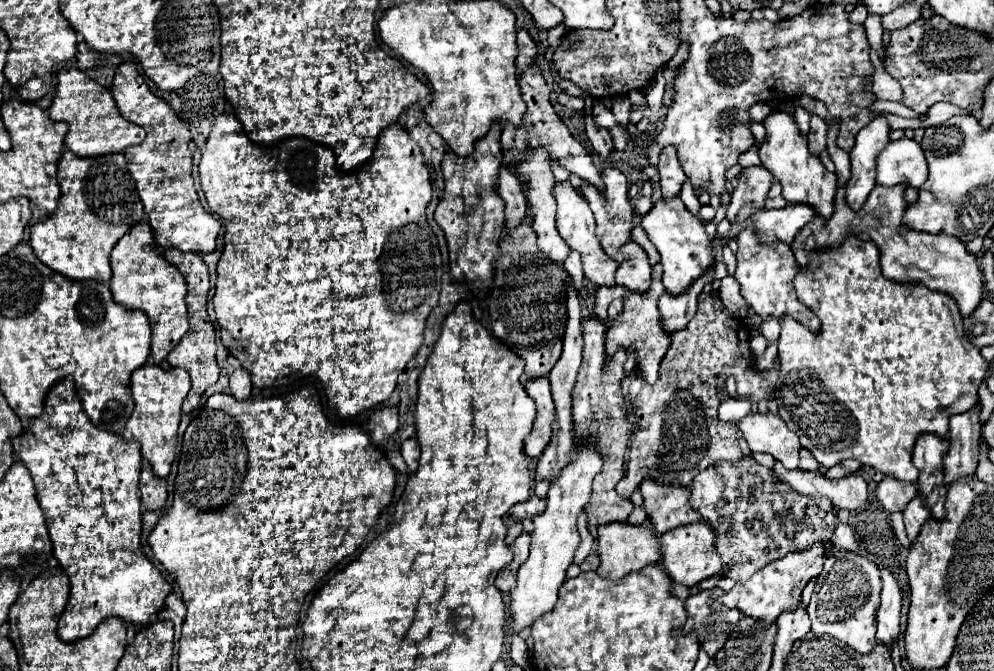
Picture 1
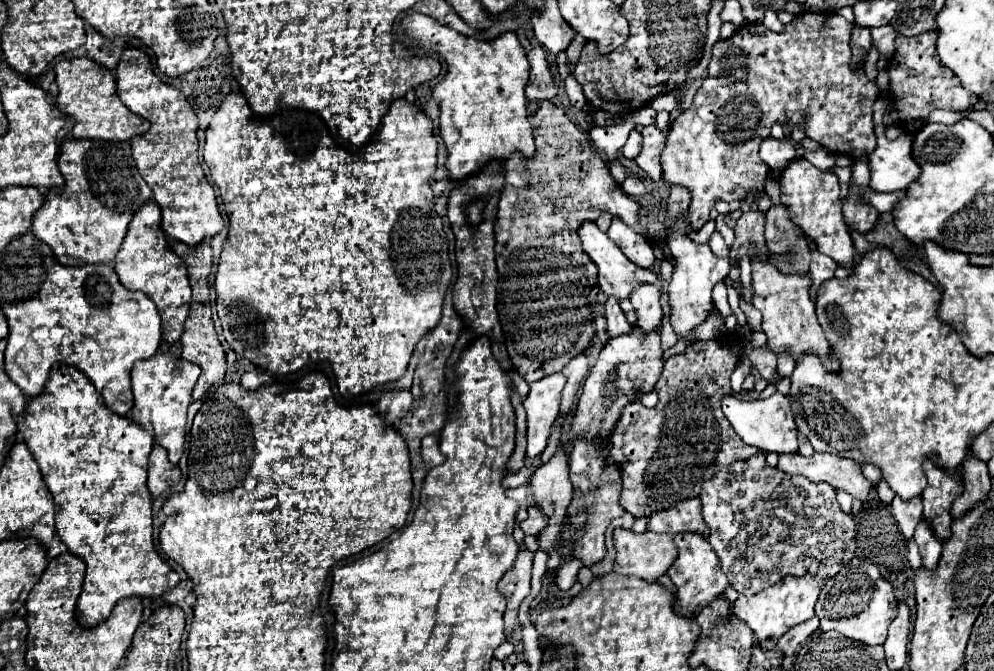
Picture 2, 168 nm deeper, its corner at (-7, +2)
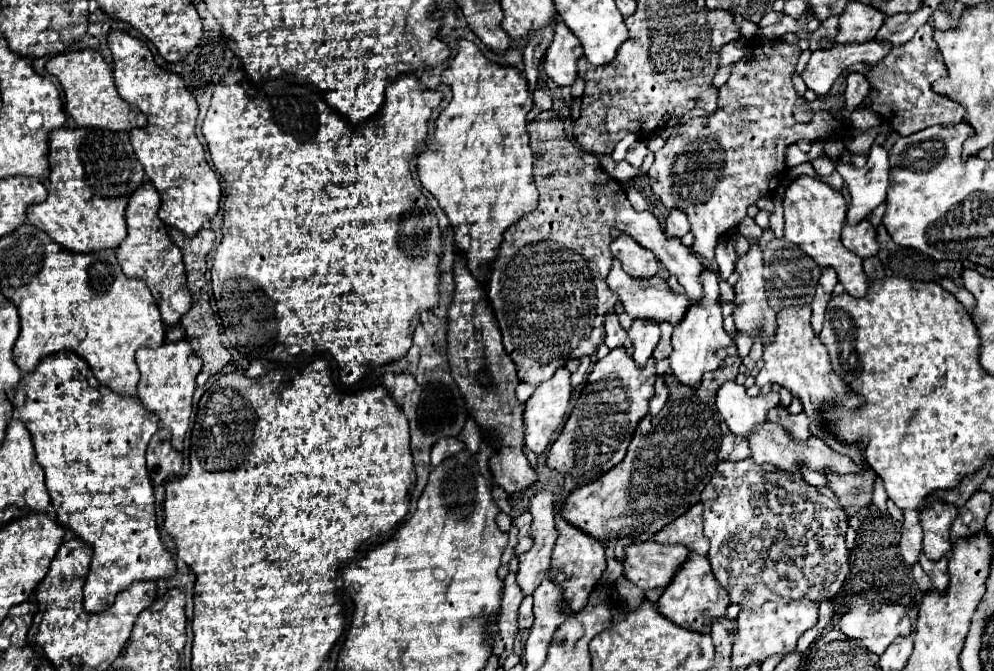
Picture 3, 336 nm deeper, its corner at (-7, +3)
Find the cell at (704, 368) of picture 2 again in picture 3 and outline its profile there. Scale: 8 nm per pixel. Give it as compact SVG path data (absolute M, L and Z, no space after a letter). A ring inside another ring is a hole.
M726 359L720 369L704 373L700 385L694 387L680 385L672 373L664 373L662 379L670 395L662 411L644 417L636 427L628 453L616 469L588 485L576 487L566 497L564 519L600 541L620 533L634 537L634 543L642 543L696 505L718 463L750 457L748 439L736 437L724 425L714 403L716 391L724 381L736 379L738 367L740 359Z

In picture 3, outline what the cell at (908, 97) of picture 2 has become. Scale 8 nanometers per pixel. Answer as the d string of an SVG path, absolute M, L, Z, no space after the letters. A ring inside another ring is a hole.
M930 23L922 25L908 43L894 45L888 57L884 57L882 63L874 65L866 75L870 87L878 89L880 93L870 107L900 135L912 135L930 125L960 123L964 119L964 107L958 101L938 95L932 89L932 83L936 79L946 77L946 65L940 57L936 41L932 39L932 31L934 27Z

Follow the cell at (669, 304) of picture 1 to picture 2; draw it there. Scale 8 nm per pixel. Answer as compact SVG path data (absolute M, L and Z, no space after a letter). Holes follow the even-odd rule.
M662 302L662 310L664 310L664 322L662 322L662 330L660 330L660 336L662 336L662 350L668 350L668 348L672 348L672 346L678 342L678 338L676 338L676 332L672 330L672 326L670 326L666 302Z

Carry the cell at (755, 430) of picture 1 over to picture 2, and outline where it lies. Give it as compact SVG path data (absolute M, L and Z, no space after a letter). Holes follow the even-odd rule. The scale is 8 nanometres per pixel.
M774 392L768 398L760 400L742 400L738 396L728 396L722 402L722 412L726 414L728 422L736 430L736 434L750 446L760 448L762 452L776 452L776 454L796 454L798 452L798 430L794 422L794 412L790 408L790 400Z

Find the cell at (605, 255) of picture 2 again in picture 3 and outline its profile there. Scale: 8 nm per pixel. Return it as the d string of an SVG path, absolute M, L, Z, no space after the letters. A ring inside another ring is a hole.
M612 259L612 269L606 277L608 287L620 297L624 311L632 317L632 319L654 319L654 321L670 321L672 325L676 325L686 309L688 309L688 297L686 295L678 295L674 293L668 283L662 277L650 277L650 279L636 279L636 277L628 277L620 265L620 261Z

